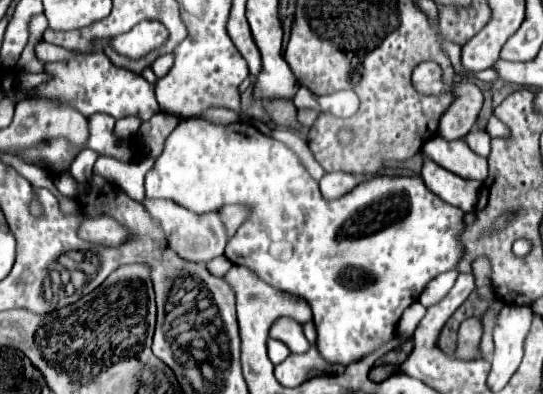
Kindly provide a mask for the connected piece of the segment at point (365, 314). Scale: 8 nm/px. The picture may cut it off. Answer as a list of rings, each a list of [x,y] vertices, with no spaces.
[[[185,118],[185,120],[181,120],[179,126],[167,136],[165,148],[163,148],[161,156],[157,158],[155,166],[147,172],[147,176],[145,176],[145,190],[147,190],[147,198],[167,198],[167,200],[173,200],[175,204],[179,204],[179,206],[183,206],[183,208],[187,208],[191,212],[199,212],[199,214],[215,212],[215,210],[221,210],[223,206],[229,206],[229,204],[247,206],[249,208],[249,216],[241,224],[237,234],[227,242],[225,256],[233,264],[247,266],[249,270],[253,270],[263,282],[271,284],[271,286],[275,286],[279,290],[285,290],[289,294],[301,296],[303,300],[309,302],[309,306],[313,310],[313,320],[315,320],[315,326],[317,326],[317,344],[315,346],[317,346],[319,354],[327,362],[331,362],[331,364],[347,366],[347,364],[363,358],[365,354],[369,354],[377,346],[381,346],[385,340],[389,340],[389,336],[397,328],[397,322],[399,322],[403,310],[409,308],[419,298],[419,294],[423,292],[425,284],[429,280],[433,280],[437,274],[453,270],[453,266],[461,258],[461,246],[457,242],[457,234],[465,226],[463,224],[463,212],[453,208],[453,206],[449,206],[449,204],[445,204],[435,194],[431,194],[425,188],[425,184],[423,184],[423,180],[419,176],[413,176],[413,178],[405,178],[405,176],[395,176],[395,178],[391,178],[391,176],[375,176],[375,178],[355,186],[353,194],[345,194],[345,196],[341,196],[337,200],[325,200],[319,194],[319,182],[309,176],[309,172],[301,164],[299,156],[289,146],[285,146],[283,142],[273,140],[273,138],[261,134],[249,122],[235,122],[235,124],[227,124],[227,126],[217,126],[217,124],[205,122],[201,118]]]

